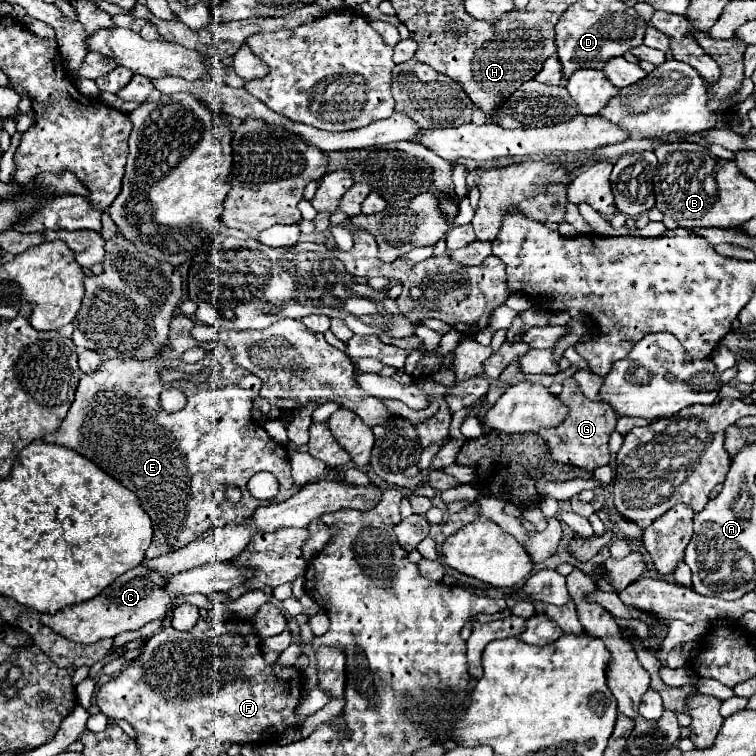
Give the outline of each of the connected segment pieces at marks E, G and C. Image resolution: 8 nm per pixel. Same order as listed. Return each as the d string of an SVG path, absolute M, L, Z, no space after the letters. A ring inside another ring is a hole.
M176 314L170 324L170 346L160 352L158 360L138 362L138 360L106 360L98 372L84 374L80 378L80 384L76 388L76 398L68 410L68 416L60 424L60 428L48 436L44 436L44 442L60 444L66 448L72 448L80 452L82 456L88 456L94 464L98 464L104 472L114 476L118 482L122 482L128 490L132 490L144 512L152 518L154 524L154 540L146 552L146 558L156 558L162 554L168 554L168 548L182 548L188 542L196 540L202 532L206 532L212 526L222 526L228 522L242 522L256 506L272 504L274 500L256 500L248 488L246 482L256 472L272 472L274 476L280 476L280 492L276 496L276 502L288 500L296 488L292 484L290 476L290 462L286 448L272 440L268 432L252 420L250 410L254 404L254 396L260 392L262 380L248 372L246 368L240 368L232 362L232 356L224 344L208 342L204 348L208 350L208 356L196 364L186 364L182 360L182 354L188 348L200 346L192 334L192 320L184 314ZM206 366L222 366L218 374L214 374L206 384L192 384L188 380L176 380L176 382L162 382L160 372L164 368L178 368L182 372L196 372ZM166 388L180 388L188 396L188 406L182 412L166 414L160 408L160 392ZM228 484L234 484L242 490L242 500L238 504L232 504L224 498L224 488Z
M566 378L562 386L560 400L564 406L568 406L568 416L564 418L564 424L556 428L540 428L540 436L544 438L546 446L550 448L550 454L556 462L572 464L578 468L584 468L588 472L608 464L610 452L608 452L608 438L610 432L616 428L616 412L606 402L590 402L574 384L572 378Z
M138 564L136 568L128 570L118 580L114 580L96 598L70 606L56 614L42 614L40 622L52 628L56 634L80 644L92 644L102 638L114 638L124 630L138 630L148 622L164 620L176 608L174 600L178 596L166 592L166 580L168 576L160 576L158 572L152 572L150 568Z

